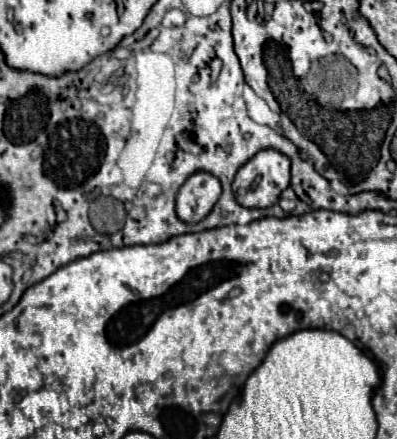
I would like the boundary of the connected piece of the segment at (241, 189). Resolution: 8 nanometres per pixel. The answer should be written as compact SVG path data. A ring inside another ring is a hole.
M265 148L247 160L233 180L233 194L245 208L273 206L289 186L291 160L275 148Z

